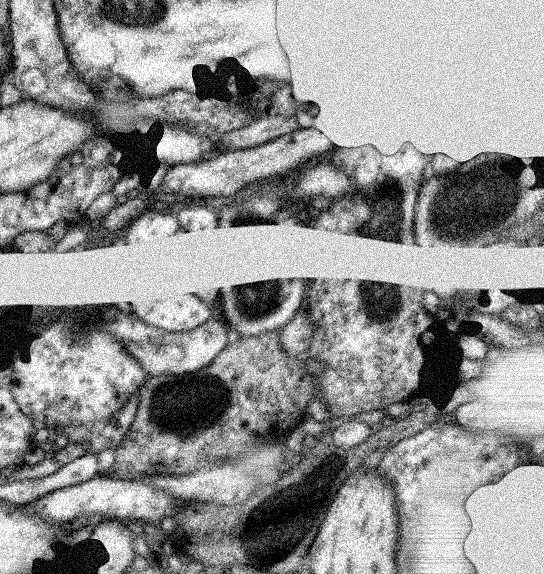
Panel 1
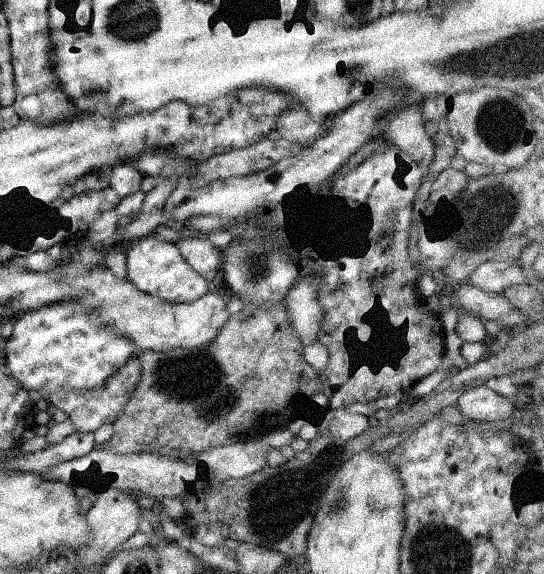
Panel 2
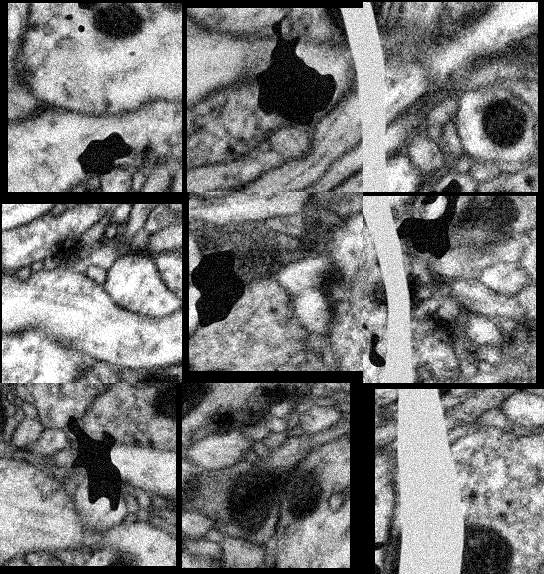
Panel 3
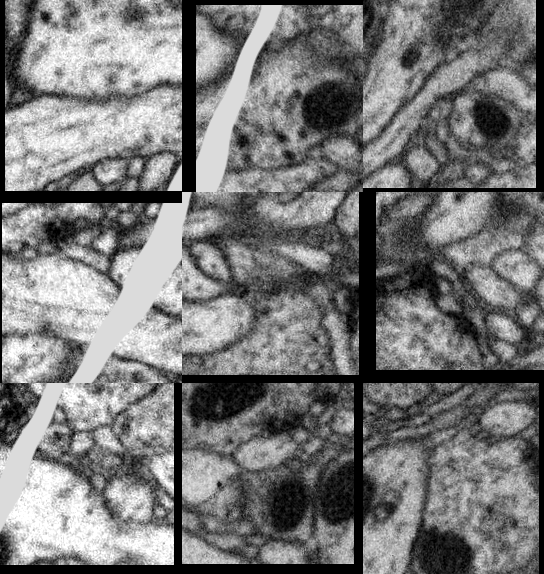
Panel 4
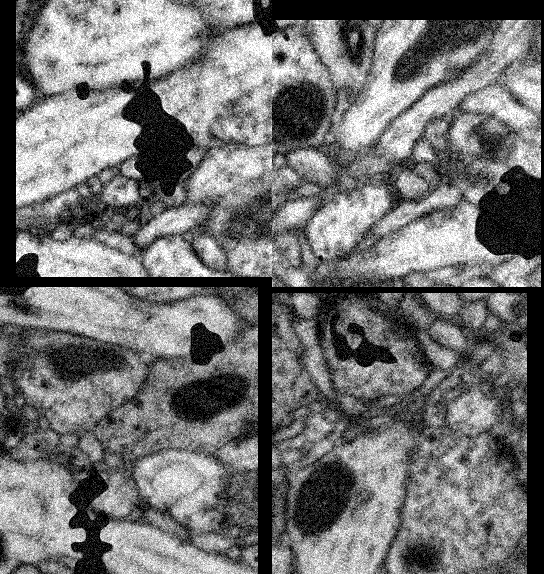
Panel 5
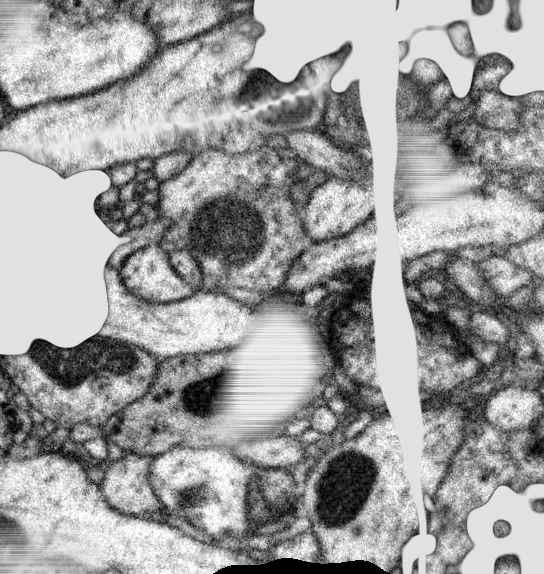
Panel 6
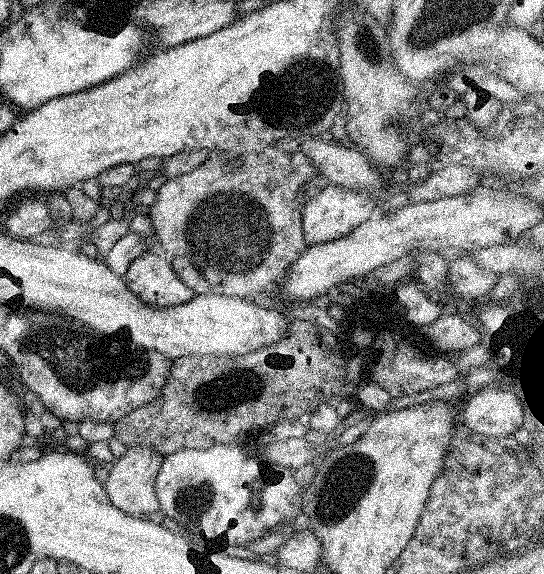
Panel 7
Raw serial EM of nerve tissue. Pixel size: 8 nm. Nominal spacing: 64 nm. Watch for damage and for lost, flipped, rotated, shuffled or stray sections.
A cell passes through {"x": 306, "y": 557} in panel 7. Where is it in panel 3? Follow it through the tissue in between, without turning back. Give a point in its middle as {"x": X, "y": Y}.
{"x": 239, "y": 555}

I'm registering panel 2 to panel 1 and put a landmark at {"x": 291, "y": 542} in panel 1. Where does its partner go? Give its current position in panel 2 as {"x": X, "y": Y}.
{"x": 291, "y": 525}

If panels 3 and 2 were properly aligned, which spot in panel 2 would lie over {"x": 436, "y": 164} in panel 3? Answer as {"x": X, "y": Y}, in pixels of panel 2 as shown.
{"x": 430, "y": 164}

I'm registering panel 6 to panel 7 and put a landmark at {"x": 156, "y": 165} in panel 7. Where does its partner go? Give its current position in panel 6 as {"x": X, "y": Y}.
{"x": 154, "y": 163}

